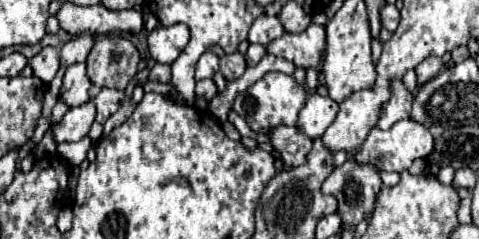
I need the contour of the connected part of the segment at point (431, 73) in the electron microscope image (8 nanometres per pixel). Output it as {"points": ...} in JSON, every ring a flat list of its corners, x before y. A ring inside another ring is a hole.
{"points":[[427,57,423,63,419,63,419,67,415,69,417,71,417,83,423,85,427,81,431,81,439,71,441,71,443,63,439,57]]}

